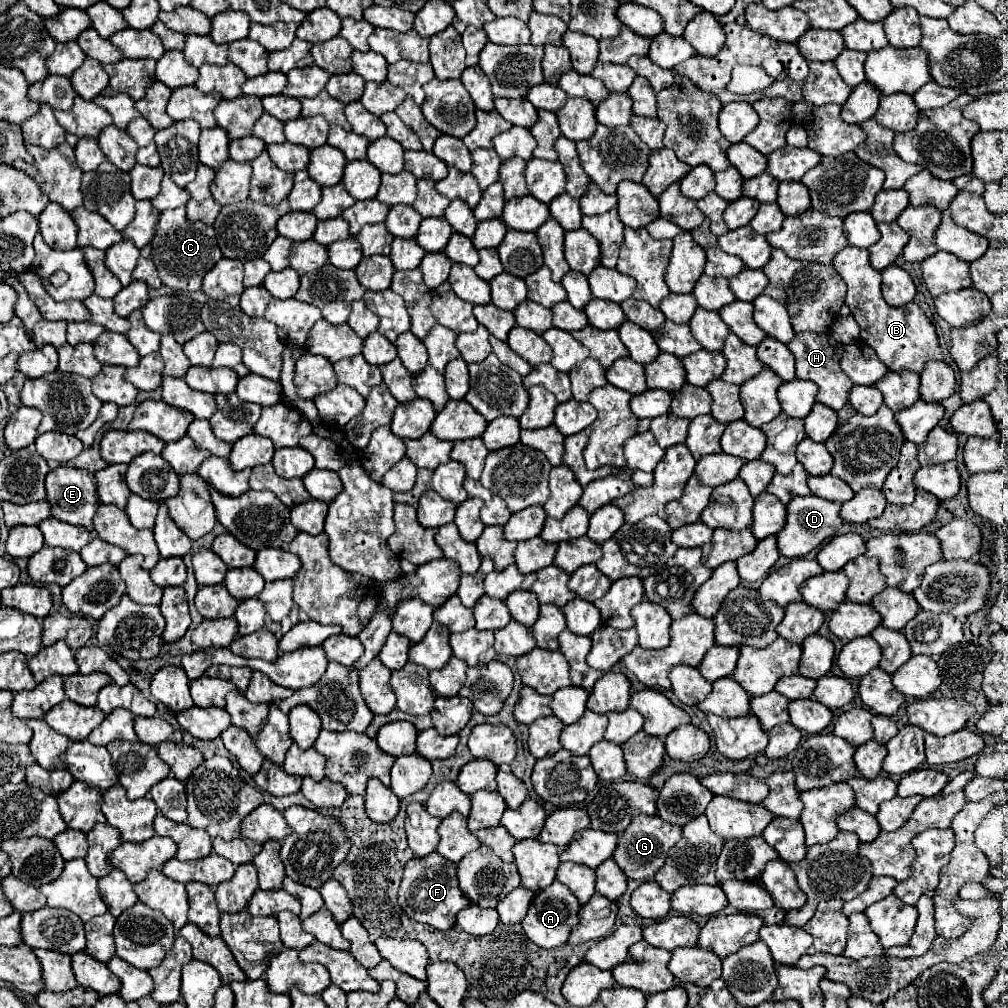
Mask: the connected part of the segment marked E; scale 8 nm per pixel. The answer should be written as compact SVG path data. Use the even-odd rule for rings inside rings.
M60 465L46 475L46 491L46 499L52 503L52 517L94 531L92 517L100 499L92 473Z

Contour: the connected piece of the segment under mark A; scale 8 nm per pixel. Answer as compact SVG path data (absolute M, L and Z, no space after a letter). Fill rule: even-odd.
M554 881L552 885L548 885L546 889L536 893L536 897L528 909L528 915L522 919L522 927L528 935L528 939L532 939L538 947L544 947L544 949L558 947L568 941L568 935L570 935L574 923L578 923L578 907L580 907L580 903L570 893L570 889L566 885Z

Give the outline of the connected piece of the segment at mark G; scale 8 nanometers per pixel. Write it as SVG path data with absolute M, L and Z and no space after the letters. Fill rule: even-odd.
M640 813L632 819L632 823L626 827L622 837L618 839L618 847L614 851L614 861L622 867L622 871L630 879L650 881L654 877L654 873L664 865L670 847L674 847L680 837L682 837L682 827L670 825L670 823L662 821L658 815Z

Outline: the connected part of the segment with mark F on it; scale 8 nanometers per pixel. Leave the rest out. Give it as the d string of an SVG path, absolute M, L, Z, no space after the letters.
M430 853L426 857L414 857L406 863L402 885L398 891L398 903L404 909L404 913L420 923L428 923L440 931L450 929L456 923L456 913L462 907L468 907L470 901L458 887L454 863L444 859L438 853Z

